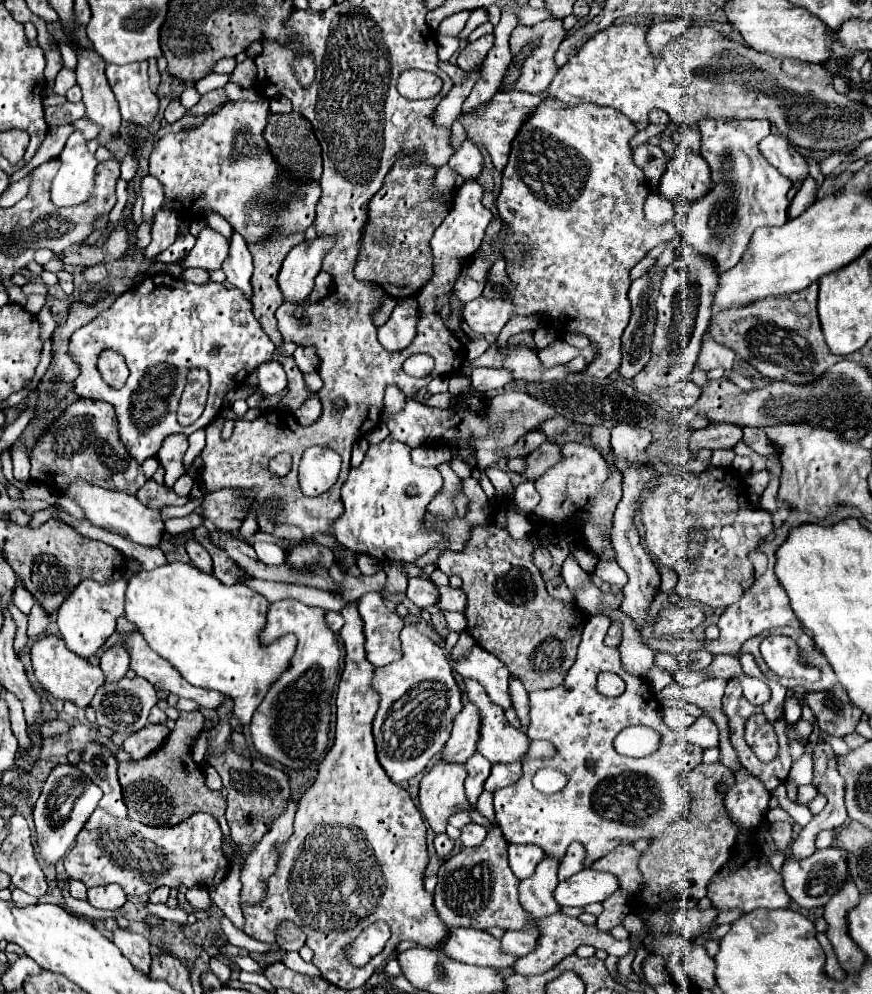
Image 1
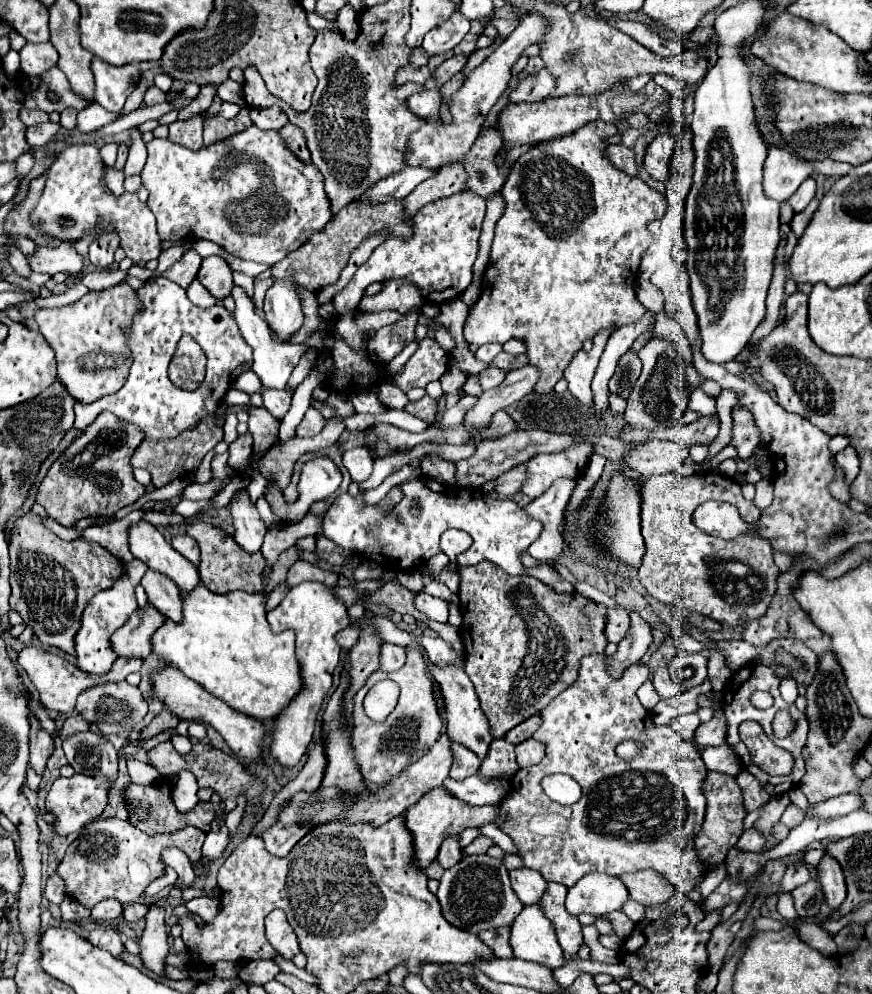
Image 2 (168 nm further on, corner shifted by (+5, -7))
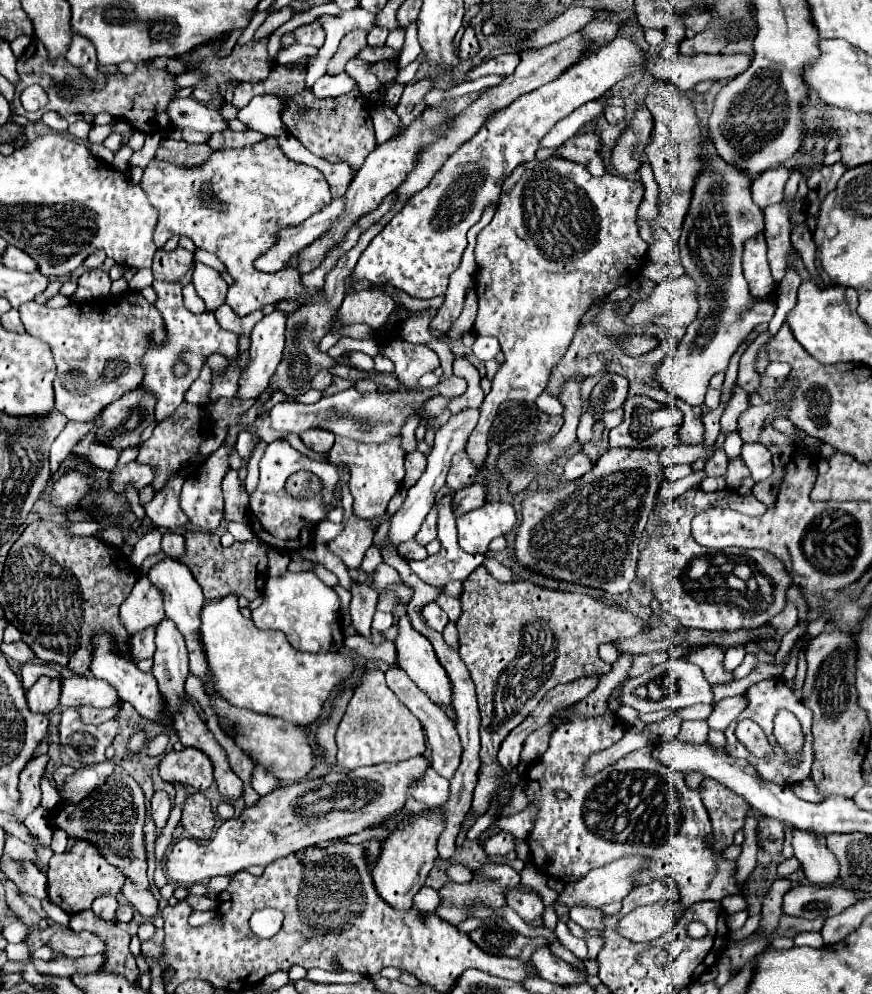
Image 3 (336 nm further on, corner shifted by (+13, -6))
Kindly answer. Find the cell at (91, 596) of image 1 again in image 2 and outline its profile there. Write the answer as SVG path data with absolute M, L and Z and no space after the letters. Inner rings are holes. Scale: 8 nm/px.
M138 558L132 560L128 564L128 572L124 572L124 576L110 588L104 592L98 592L92 602L86 606L84 616L82 616L82 628L76 634L76 660L78 660L78 668L90 674L106 674L114 660L118 658L118 654L112 650L110 646L110 636L114 634L114 630L118 630L128 616L136 610L136 596L134 596L134 586L140 584L142 576L146 574L148 566L144 562L140 562Z

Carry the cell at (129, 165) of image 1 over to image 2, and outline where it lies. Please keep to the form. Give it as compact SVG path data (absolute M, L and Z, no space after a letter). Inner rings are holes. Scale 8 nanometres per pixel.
M133 130L130 133L130 138L134 140L132 146L130 146L130 156L128 156L128 162L124 166L124 174L126 176L132 176L132 174L140 174L144 164L146 164L146 144L140 136L140 132Z

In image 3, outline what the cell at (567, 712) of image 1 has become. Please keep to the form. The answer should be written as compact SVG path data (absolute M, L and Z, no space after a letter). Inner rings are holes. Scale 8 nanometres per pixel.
M612 695L608 697L608 713L604 715L588 717L576 713L572 707L556 711L556 717L566 717L554 723L550 747L542 759L532 763L532 779L526 779L528 803L538 809L534 827L526 839L534 865L544 875L572 881L584 877L592 867L604 867L620 857L640 855L646 857L648 869L646 881L638 881L638 885L672 875L686 907L740 893L736 881L732 881L734 861L724 861L720 853L714 857L712 827L698 789L690 789L682 773L656 761L652 755L656 745L648 743L594 775L584 773L592 753L612 747L624 735L626 723L618 719L618 707L620 697ZM558 789L566 791L568 799L560 801L556 797Z

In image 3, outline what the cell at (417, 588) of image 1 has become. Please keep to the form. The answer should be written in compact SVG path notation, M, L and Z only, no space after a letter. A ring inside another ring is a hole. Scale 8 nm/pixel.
M434 601L428 603L428 605L424 605L422 615L424 615L426 623L428 623L432 629L436 629L436 631L442 631L442 629L446 627L446 623L448 623L448 615L446 615Z

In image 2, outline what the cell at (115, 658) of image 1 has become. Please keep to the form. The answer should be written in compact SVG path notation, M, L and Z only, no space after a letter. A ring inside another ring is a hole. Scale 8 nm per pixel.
M152 604L144 606L144 610L134 610L134 614L128 618L128 622L118 628L112 634L112 648L116 650L116 654L120 656L140 656L140 658L148 658L152 654L152 634L164 624L164 614L160 614L160 610L156 610Z

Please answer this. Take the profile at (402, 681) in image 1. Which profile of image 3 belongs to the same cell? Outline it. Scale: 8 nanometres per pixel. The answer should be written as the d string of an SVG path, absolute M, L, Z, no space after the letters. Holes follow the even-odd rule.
M368 669L350 699L346 715L336 733L338 765L344 769L358 769L384 761L404 761L426 751L422 723L412 717L408 707L388 689L384 671Z

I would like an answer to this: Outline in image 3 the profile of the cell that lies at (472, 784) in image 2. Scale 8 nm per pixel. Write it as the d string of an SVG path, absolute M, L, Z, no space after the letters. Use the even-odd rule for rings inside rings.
M432 767L424 775L424 779L410 789L410 797L422 801L432 807L444 807L450 799L450 781L440 777Z

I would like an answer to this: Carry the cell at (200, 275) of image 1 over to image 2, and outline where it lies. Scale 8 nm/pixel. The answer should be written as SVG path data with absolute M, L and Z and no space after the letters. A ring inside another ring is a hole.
M194 280L186 292L188 292L188 298L194 302L194 306L210 308L210 306L214 306L214 302L216 302L216 300L212 298L212 294L210 294L198 280Z

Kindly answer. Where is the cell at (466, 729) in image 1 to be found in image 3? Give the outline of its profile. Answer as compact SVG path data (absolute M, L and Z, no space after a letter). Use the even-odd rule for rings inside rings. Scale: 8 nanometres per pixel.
M418 755L398 763L328 773L320 779L280 787L276 793L268 793L252 807L246 807L236 819L224 821L210 843L202 845L194 839L180 839L166 855L166 873L178 885L188 887L216 875L232 875L252 865L266 867L276 859L314 843L360 833L402 809L410 787L424 779L428 767L430 761L424 755Z

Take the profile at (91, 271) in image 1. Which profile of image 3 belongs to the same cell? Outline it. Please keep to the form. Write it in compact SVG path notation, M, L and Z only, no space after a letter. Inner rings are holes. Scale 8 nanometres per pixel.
M92 269L92 271L84 271L78 277L78 285L90 289L94 299L98 299L98 297L108 297L112 279L108 277L108 273L104 269Z

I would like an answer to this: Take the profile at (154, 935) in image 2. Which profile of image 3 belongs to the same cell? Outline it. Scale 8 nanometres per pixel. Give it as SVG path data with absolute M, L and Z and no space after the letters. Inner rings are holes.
M116 765L114 773L108 777L108 781L92 793L92 797L86 797L80 805L58 805L50 817L50 827L64 829L72 839L88 839L96 841L100 845L100 851L108 859L108 863L122 869L126 875L126 883L122 889L122 895L132 903L132 907L142 917L156 917L158 913L158 899L150 891L150 883L146 877L146 851L144 851L144 793L138 787L138 783L132 779L130 773L122 769L122 765Z

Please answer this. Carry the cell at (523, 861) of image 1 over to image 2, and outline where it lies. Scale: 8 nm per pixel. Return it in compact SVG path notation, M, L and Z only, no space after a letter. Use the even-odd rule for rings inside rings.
M530 868L512 870L510 880L512 880L512 890L516 892L516 896L520 898L520 902L524 906L538 904L544 890L546 890L546 886L548 886L544 882L544 878L536 870L530 870Z

